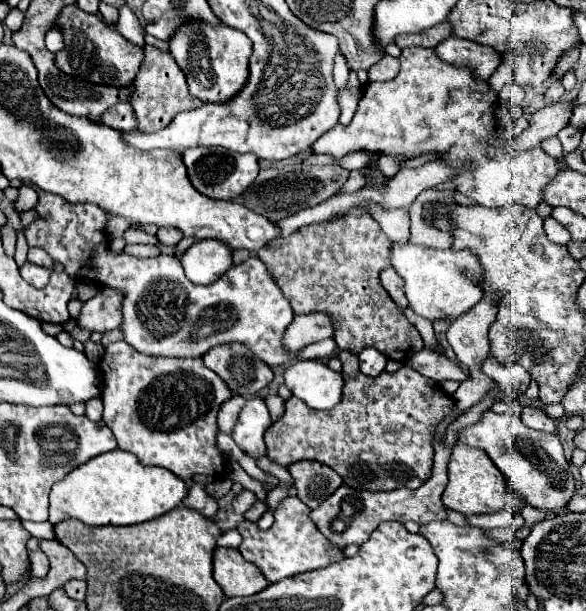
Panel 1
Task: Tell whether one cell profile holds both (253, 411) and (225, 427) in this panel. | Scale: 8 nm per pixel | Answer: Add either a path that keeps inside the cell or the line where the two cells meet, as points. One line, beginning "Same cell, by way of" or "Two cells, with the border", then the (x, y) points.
Two cells, with the border (231, 435), (233, 428), (236, 426), (240, 411), (244, 408), (244, 405), (246, 404), (247, 397)

